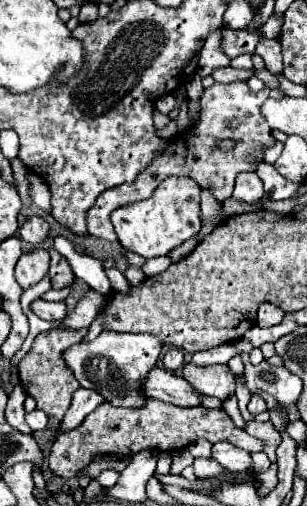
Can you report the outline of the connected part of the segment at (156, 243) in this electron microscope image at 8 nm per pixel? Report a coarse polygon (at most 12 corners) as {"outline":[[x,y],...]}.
{"outline":[[195,180],[117,208],[119,244],[167,256],[201,230]]}

